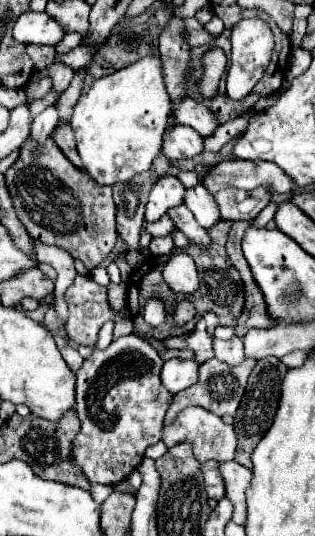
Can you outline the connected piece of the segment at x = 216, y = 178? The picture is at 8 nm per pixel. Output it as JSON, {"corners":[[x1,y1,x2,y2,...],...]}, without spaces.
{"corners":[[223,160,217,166,209,170,209,174,203,180,203,186,207,186,211,192,217,192,227,186,253,190,253,188,269,188,271,192,279,194,291,194,297,190,297,184,293,184,293,178,281,172,281,168,273,162,265,160]]}

